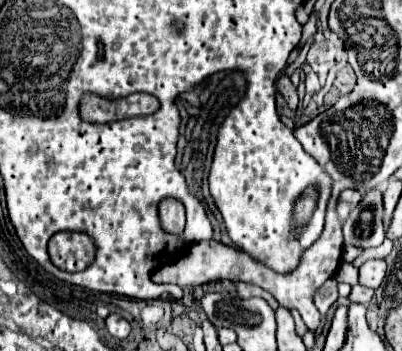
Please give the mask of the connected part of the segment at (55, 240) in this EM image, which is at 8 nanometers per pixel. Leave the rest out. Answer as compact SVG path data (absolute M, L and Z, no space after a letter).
M59 232L49 240L51 262L67 272L85 270L95 258L95 244L81 232Z

